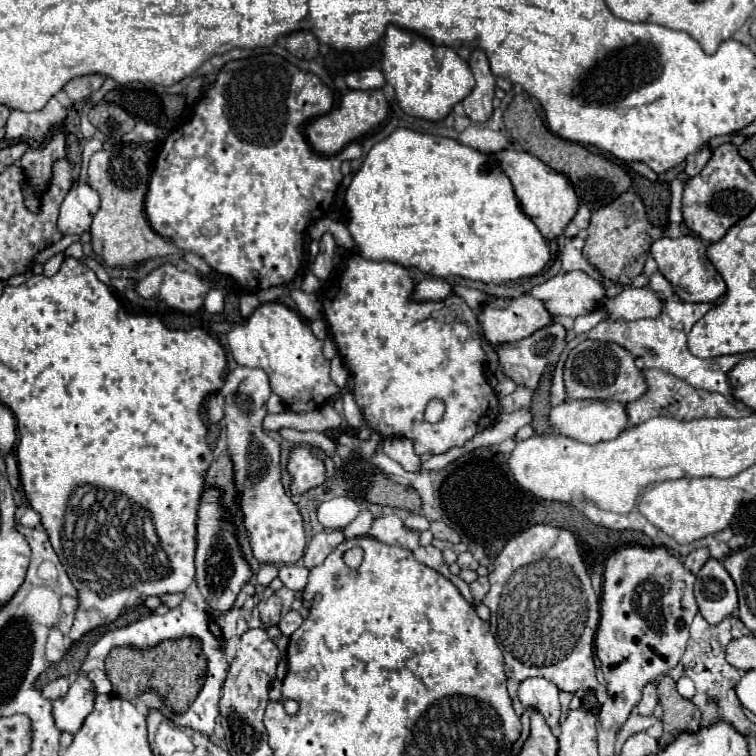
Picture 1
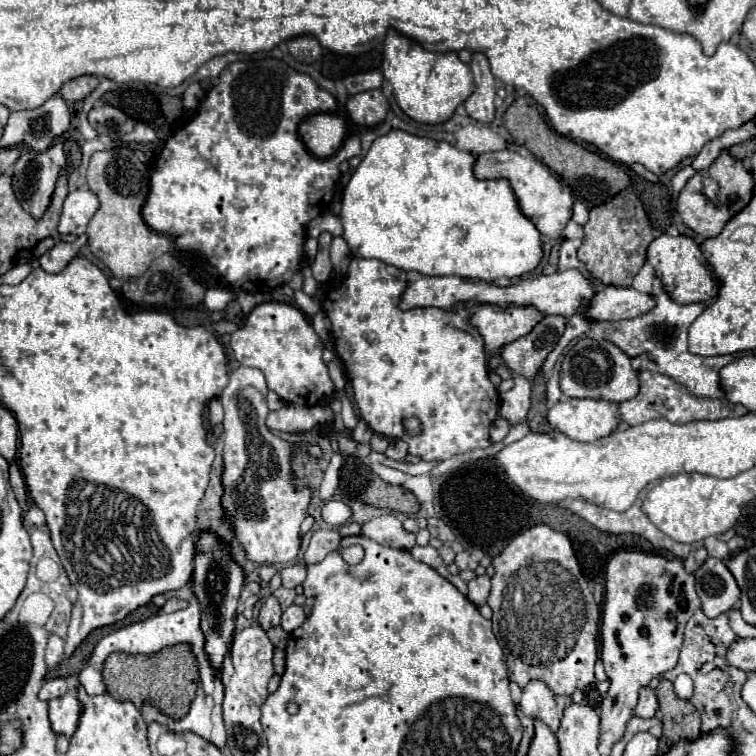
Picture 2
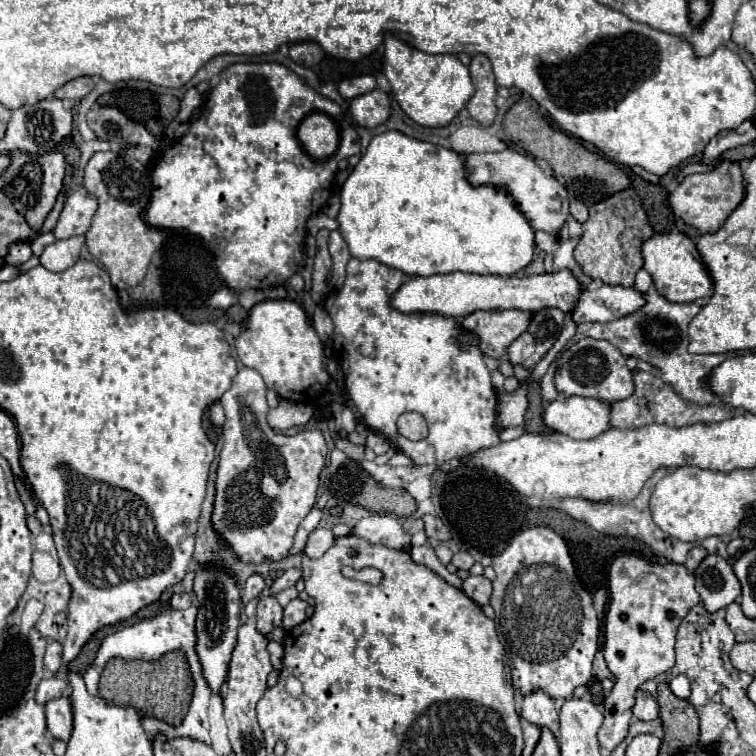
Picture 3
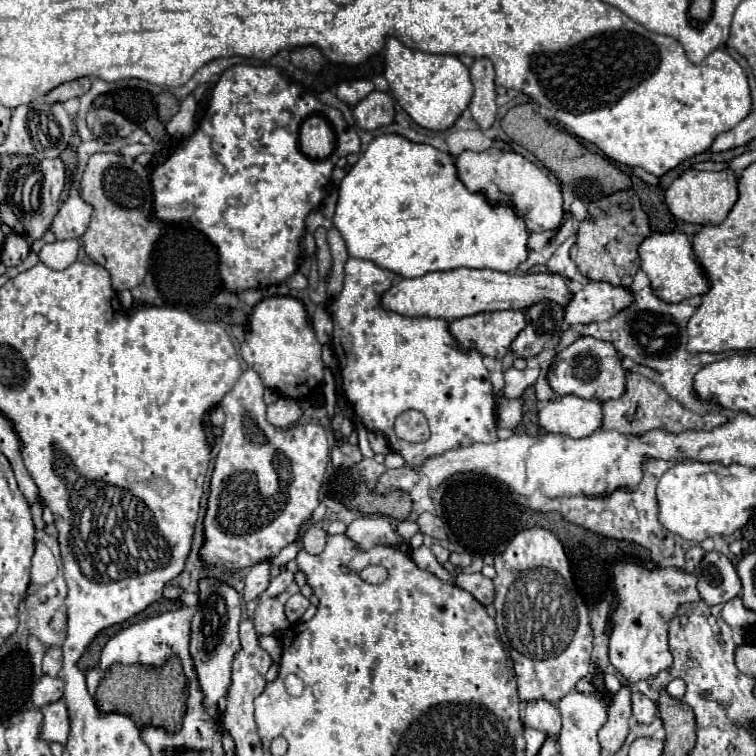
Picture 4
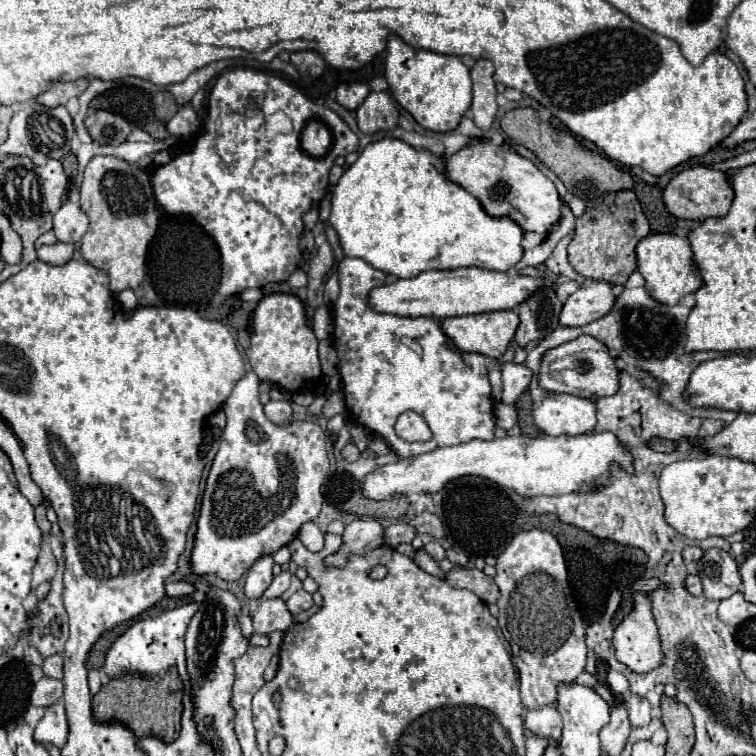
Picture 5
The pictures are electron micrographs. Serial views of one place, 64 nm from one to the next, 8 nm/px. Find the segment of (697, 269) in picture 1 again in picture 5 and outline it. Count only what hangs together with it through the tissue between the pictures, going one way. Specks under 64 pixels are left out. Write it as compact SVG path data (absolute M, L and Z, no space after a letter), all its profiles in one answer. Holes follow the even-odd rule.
M648 234L636 246L636 260L638 260L636 270L644 276L646 290L648 294L652 294L652 298L656 298L656 302L674 306L682 296L696 292L702 286L702 278L696 270L688 240L676 234Z

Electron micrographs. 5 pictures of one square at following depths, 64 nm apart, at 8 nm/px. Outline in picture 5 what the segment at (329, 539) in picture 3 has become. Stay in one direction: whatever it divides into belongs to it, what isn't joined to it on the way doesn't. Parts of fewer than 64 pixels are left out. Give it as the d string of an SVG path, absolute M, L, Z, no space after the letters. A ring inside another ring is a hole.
M304 522L298 530L298 538L304 542L304 546L312 552L318 552L324 546L324 534L314 522Z

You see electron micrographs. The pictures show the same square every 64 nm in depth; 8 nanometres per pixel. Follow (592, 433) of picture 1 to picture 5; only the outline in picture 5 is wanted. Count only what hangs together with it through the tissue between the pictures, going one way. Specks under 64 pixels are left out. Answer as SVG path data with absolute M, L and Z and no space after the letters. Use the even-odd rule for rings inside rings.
M548 394L532 412L534 424L550 436L586 434L596 426L596 404L572 394Z

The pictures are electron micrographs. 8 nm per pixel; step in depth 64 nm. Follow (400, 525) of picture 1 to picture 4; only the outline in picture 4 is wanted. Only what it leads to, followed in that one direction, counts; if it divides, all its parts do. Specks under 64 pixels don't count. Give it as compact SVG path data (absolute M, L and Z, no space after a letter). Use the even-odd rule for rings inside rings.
M360 516L348 526L346 536L356 544L358 550L370 550L374 546L398 548L402 544L394 524L386 516Z

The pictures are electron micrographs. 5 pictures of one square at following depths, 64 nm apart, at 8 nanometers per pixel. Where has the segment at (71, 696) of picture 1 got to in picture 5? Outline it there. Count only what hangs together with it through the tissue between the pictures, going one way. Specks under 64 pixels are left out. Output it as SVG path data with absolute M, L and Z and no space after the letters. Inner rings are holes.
M52 704L46 708L42 720L34 730L36 742L42 746L58 746L62 748L68 738L68 722L62 704Z

